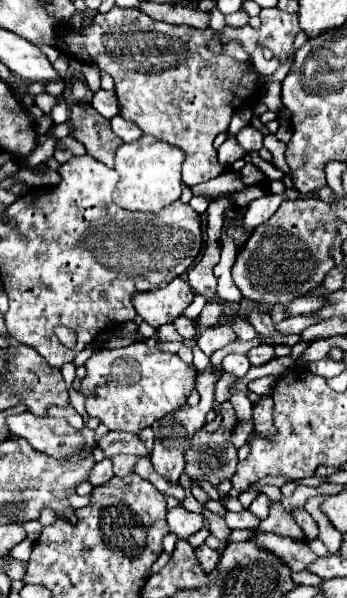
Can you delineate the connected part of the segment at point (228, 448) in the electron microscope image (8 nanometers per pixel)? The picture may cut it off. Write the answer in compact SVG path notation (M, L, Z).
M236 415L234 419L224 419L222 417L222 427L216 433L206 433L198 431L192 439L190 449L186 451L186 473L192 479L210 481L212 485L218 485L224 479L230 479L236 471L236 449L228 441L230 431L236 425Z

